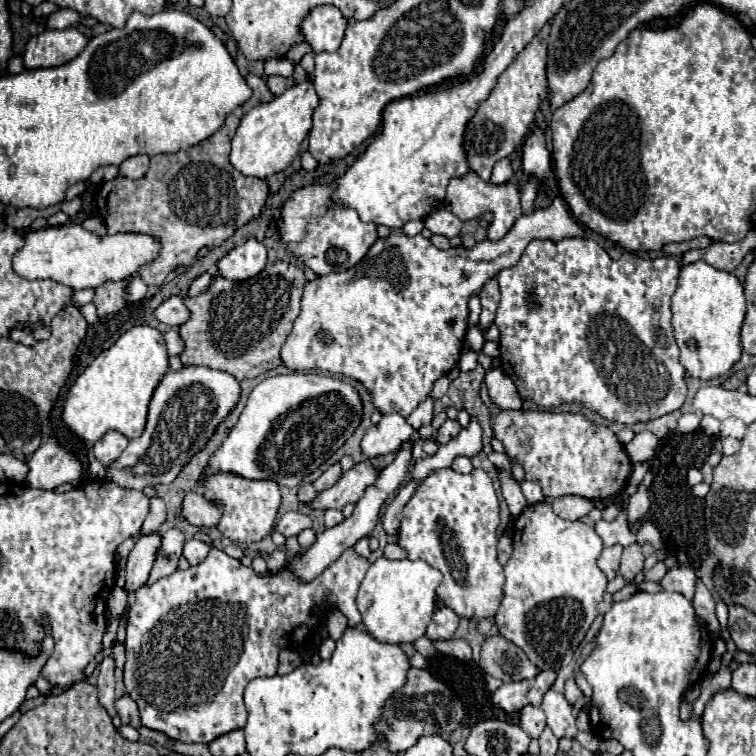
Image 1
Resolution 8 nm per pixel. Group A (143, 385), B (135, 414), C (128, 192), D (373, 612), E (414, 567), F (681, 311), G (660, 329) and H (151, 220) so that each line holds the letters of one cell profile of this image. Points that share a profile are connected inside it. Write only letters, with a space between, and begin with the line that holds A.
A B
C H
D E
F
G

